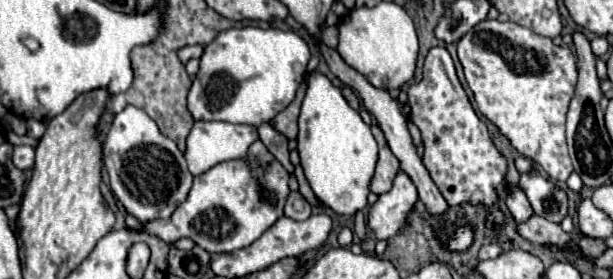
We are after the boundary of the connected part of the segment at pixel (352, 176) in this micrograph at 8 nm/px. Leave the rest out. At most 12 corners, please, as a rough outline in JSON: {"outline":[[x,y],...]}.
{"outline":[[306,76],[298,152],[316,198],[366,206],[378,160],[340,88]]}

